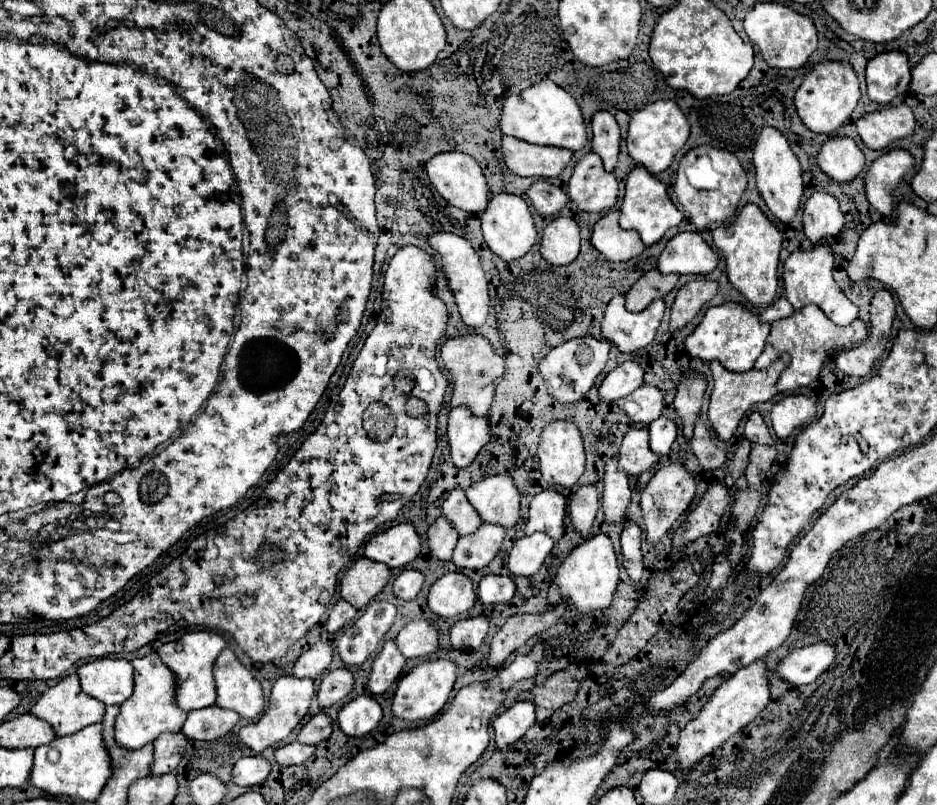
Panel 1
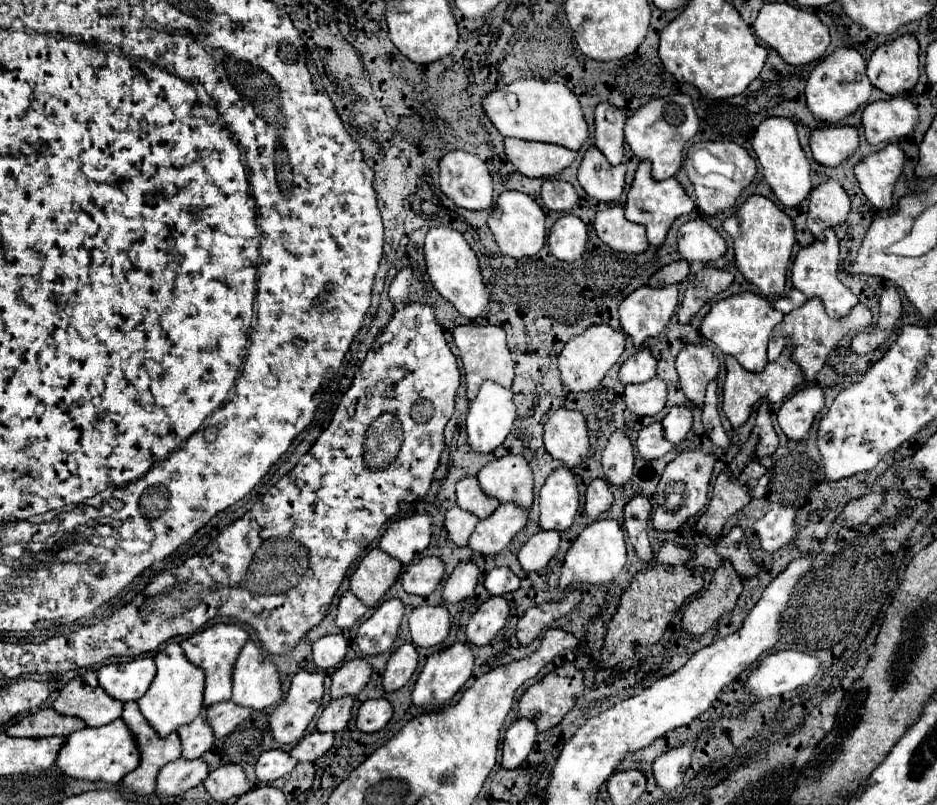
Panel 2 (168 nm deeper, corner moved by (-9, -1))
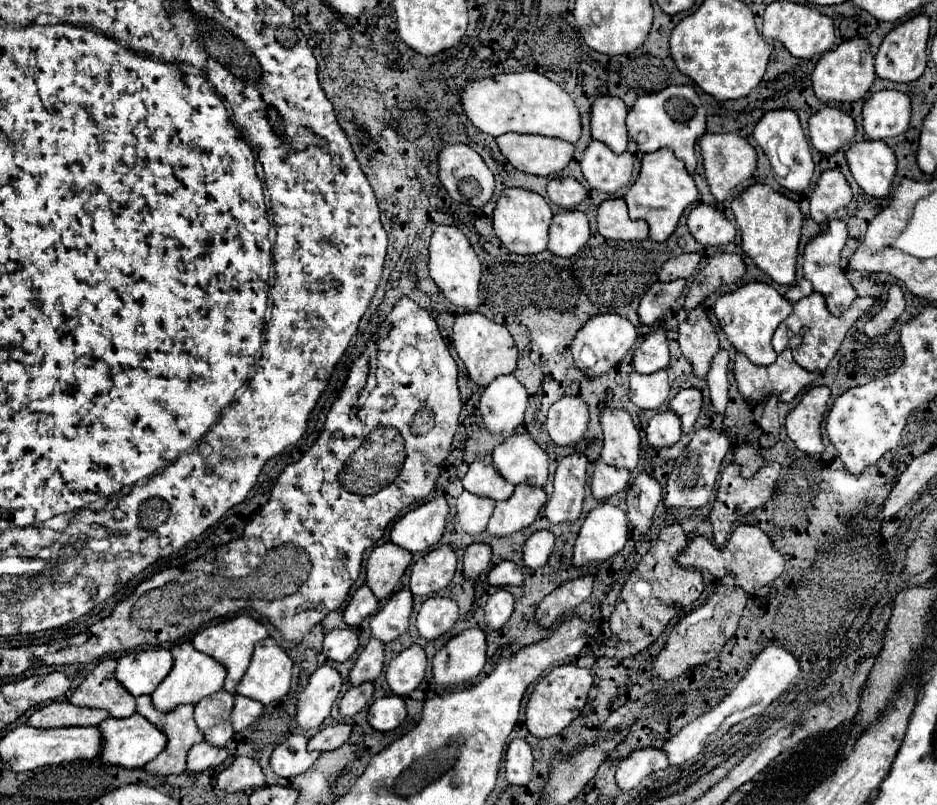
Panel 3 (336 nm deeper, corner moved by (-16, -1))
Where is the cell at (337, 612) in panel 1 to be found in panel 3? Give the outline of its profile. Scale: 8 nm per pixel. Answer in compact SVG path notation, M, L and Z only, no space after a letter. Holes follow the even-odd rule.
M362 585L352 595L348 607L344 609L344 623L350 627L356 627L356 625L360 625L360 621L374 615L376 609L378 609L378 599L374 597L374 593L370 591L368 585Z

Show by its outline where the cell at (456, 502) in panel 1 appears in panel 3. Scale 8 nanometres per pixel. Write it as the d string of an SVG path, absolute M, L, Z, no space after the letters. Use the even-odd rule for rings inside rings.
M490 453L480 457L480 459L476 459L470 465L470 469L464 475L462 483L464 483L466 491L472 491L472 493L482 495L482 497L490 497L494 501L504 501L514 491L514 485L508 483L496 471L496 467L492 467L492 455Z

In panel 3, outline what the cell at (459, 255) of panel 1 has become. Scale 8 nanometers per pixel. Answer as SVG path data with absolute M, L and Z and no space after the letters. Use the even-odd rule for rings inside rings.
M436 225L432 239L430 239L428 273L430 273L432 281L440 287L440 291L446 295L446 299L450 299L454 305L464 307L466 311L476 311L476 307L480 305L478 287L480 287L482 265L474 253L470 241L464 237L464 233L458 227Z

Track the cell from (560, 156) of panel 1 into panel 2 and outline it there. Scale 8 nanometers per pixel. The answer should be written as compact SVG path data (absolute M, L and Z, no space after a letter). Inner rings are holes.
M505 139L503 145L507 159L517 167L519 173L527 177L555 177L577 157L577 151L537 141Z

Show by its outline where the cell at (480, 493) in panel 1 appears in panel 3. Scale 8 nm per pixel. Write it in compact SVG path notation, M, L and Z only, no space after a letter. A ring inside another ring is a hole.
M530 433L510 435L492 451L494 465L506 481L542 487L548 479L548 457Z

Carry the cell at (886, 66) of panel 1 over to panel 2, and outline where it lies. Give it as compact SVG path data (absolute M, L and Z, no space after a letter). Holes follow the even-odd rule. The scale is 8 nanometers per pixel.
M903 35L875 49L867 61L867 77L873 87L897 97L917 85L919 43L913 35Z

